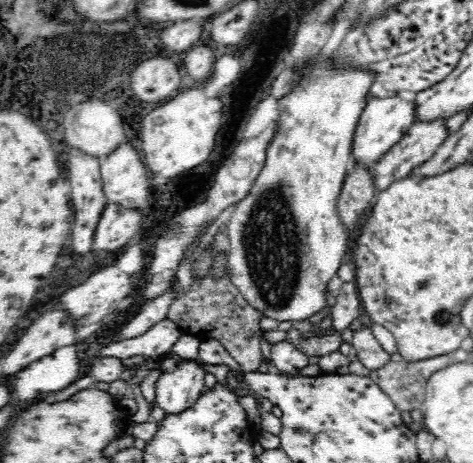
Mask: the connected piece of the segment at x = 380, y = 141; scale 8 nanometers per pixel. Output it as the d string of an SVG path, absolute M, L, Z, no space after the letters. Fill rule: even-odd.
M391 93L384 98L375 96L369 99L354 136L352 159L362 161L366 165L380 160L406 135L406 132L409 132L410 126L417 120L417 109L415 100L402 99L398 93Z

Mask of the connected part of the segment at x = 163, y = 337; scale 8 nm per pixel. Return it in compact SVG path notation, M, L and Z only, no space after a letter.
M165 318L138 337L115 340L104 347L99 356L104 355L121 359L136 355L142 355L143 357L164 356L167 352L170 352L172 345L180 335L181 330L177 327L177 324Z

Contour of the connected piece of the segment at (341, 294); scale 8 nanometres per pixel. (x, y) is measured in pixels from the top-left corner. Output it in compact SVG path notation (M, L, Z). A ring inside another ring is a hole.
M355 281L339 283L336 304L331 308L331 328L341 333L357 320L360 301Z

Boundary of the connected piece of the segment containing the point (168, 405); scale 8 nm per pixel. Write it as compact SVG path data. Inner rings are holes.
M183 359L171 372L164 369L155 382L156 403L166 414L178 414L204 391L207 372L197 359Z

